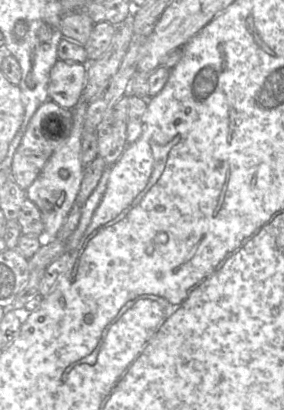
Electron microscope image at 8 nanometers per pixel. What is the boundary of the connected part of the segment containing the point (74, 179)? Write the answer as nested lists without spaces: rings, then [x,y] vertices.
[[[81,98],[80,101],[71,109],[73,127],[69,137],[65,143],[52,154],[39,176],[26,190],[27,198],[36,204],[41,211],[45,228],[45,239],[53,238],[57,235],[73,205],[77,203],[77,195],[84,174],[81,150],[87,108],[88,102]]]

